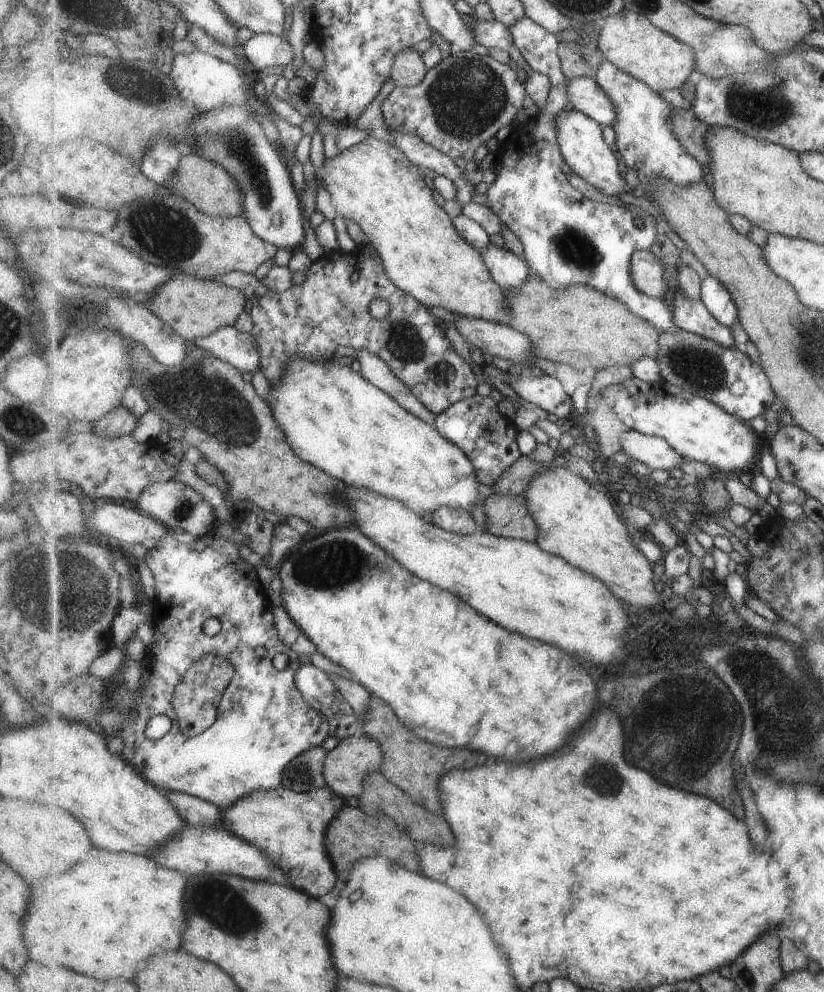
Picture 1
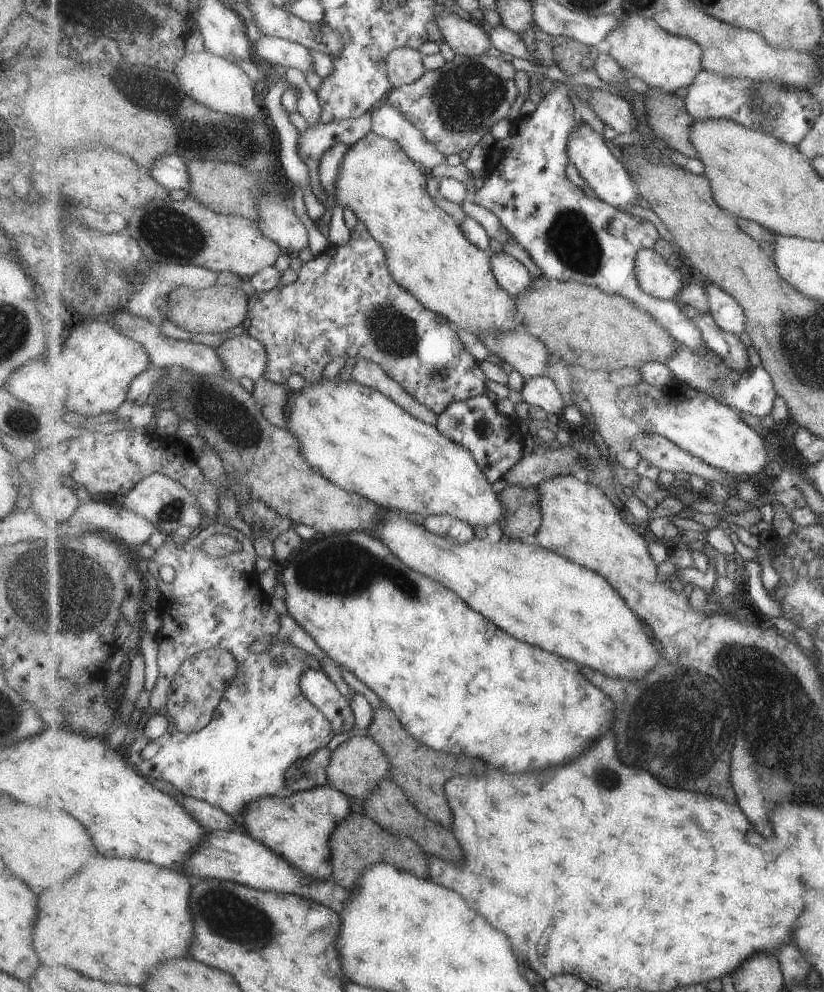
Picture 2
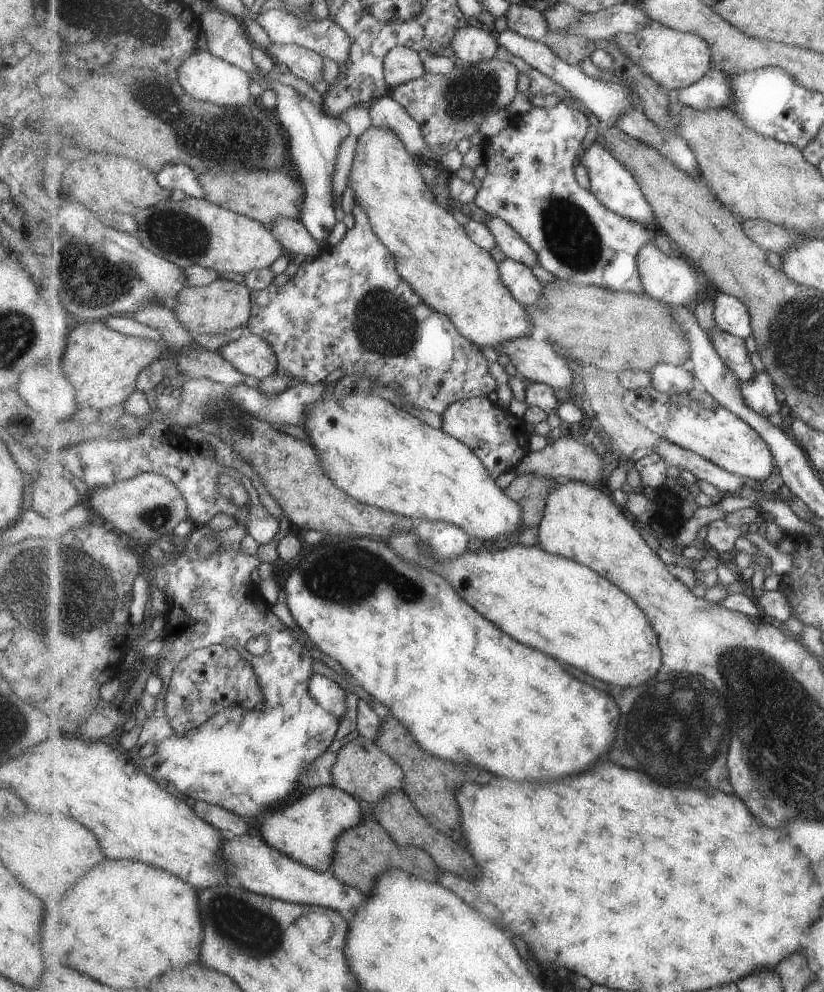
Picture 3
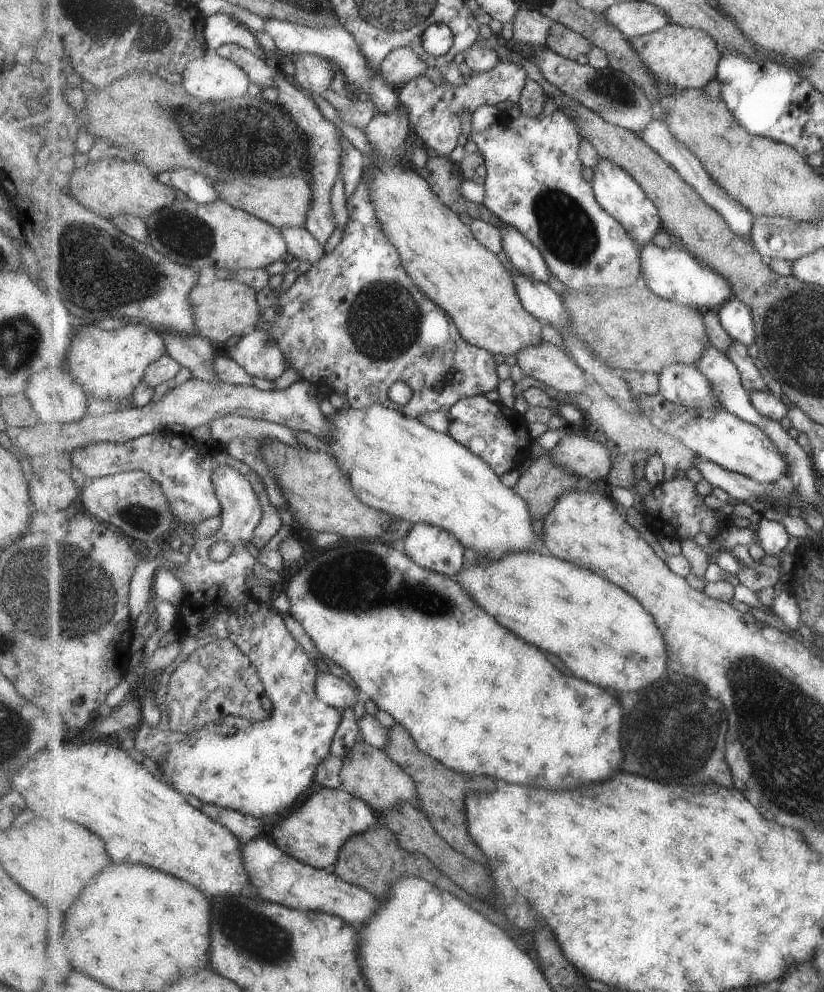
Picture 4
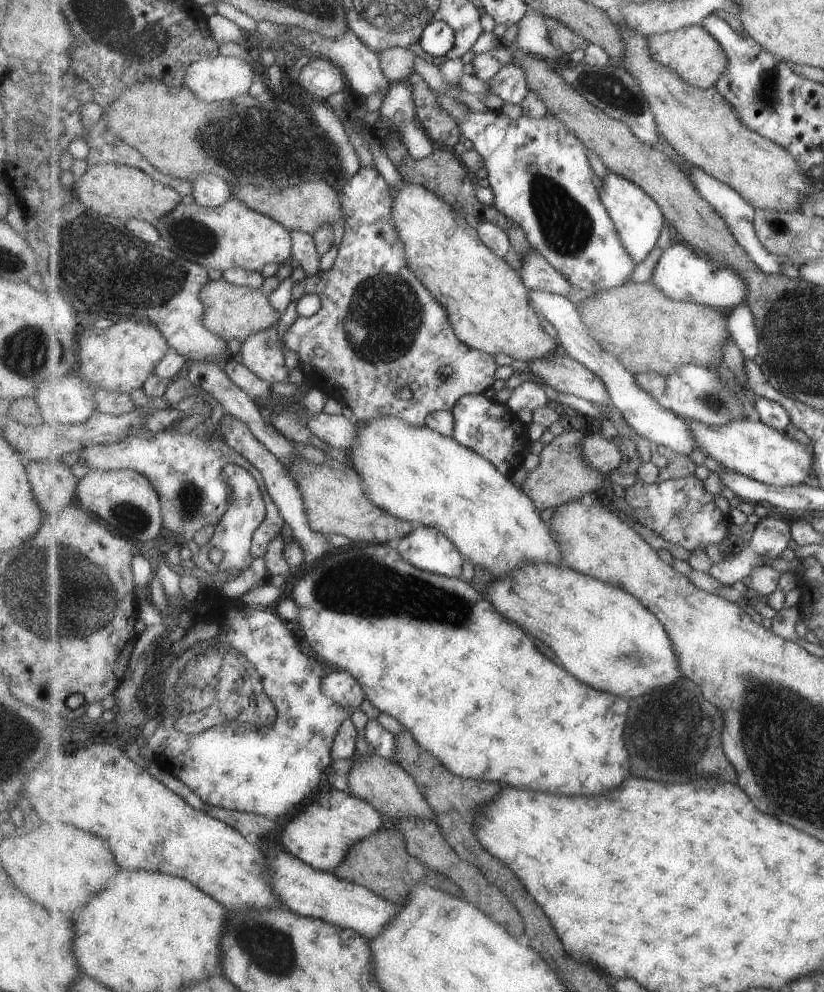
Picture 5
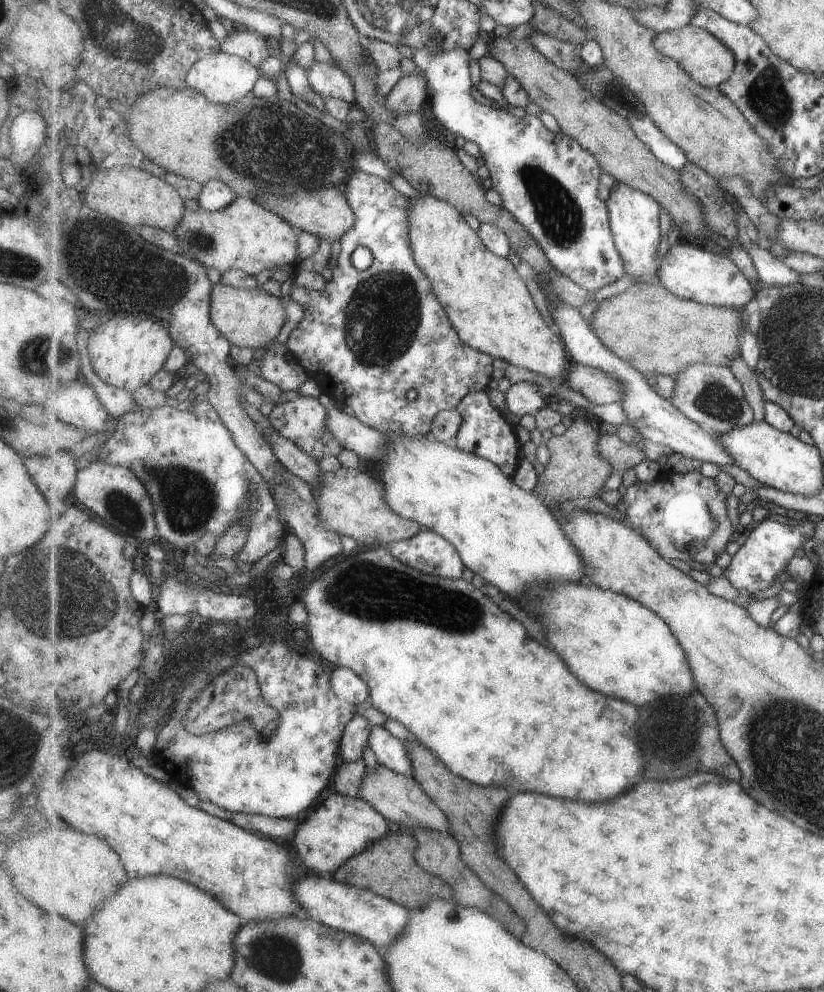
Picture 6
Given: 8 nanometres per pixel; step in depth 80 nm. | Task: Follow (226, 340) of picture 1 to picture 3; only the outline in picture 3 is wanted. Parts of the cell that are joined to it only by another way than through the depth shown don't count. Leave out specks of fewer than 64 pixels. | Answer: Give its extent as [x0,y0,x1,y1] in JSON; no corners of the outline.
[220,333,278,380]

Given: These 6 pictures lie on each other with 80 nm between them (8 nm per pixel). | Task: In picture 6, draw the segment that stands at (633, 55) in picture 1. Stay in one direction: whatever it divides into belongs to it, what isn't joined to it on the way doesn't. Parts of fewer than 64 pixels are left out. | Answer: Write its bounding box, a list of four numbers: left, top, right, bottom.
[654,24,736,87]

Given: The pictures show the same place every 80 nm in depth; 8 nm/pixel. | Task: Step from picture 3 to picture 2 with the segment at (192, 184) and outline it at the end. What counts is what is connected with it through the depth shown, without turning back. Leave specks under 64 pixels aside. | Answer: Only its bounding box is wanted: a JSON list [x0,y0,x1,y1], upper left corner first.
[149,155,190,191]

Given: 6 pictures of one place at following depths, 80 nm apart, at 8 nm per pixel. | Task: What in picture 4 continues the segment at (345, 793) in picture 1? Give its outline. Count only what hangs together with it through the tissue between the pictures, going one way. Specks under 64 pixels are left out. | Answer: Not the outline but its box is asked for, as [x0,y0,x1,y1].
[340,740,422,811]

